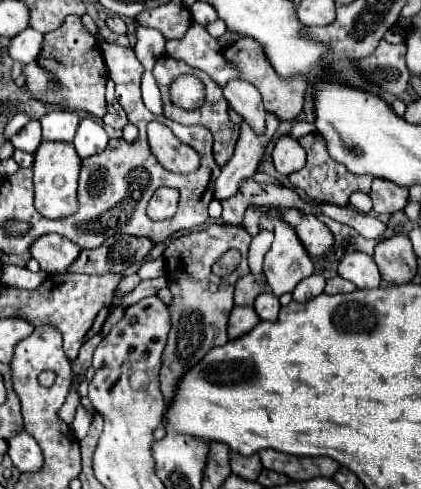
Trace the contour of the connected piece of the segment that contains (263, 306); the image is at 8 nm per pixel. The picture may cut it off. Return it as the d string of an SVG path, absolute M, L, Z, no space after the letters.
M263 293L263 295L259 295L259 297L255 299L253 309L257 311L257 315L259 315L263 321L275 321L281 305L279 305L279 299L277 299L273 293Z

